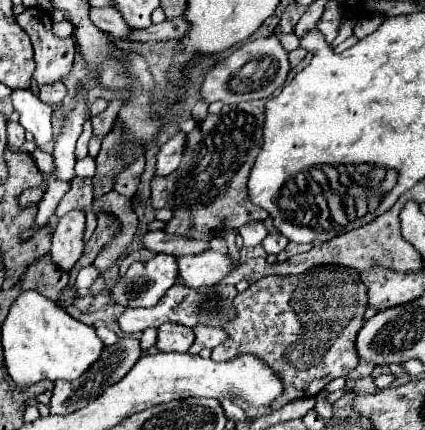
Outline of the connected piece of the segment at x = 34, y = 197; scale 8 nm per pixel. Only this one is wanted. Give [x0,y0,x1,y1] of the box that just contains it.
[19,181,45,207]

